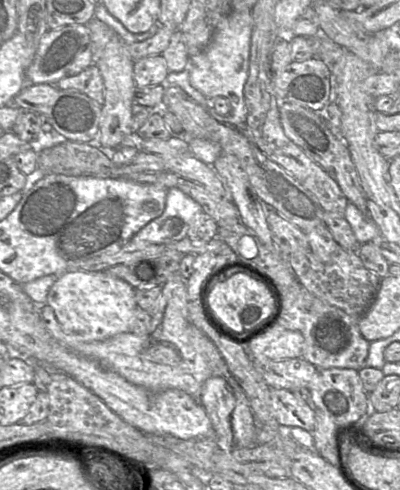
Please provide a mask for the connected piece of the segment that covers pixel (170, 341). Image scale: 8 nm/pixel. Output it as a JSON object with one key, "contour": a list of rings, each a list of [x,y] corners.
{"contour":[[[185,254],[179,271],[161,286],[160,304],[145,335],[126,332],[102,341],[86,340],[66,332],[47,304],[39,306],[41,320],[55,340],[77,354],[95,359],[128,382],[147,390],[182,390],[199,401],[201,389],[209,378],[228,377],[230,372],[213,342],[189,321],[185,285],[193,272],[194,261],[195,255]]]}

